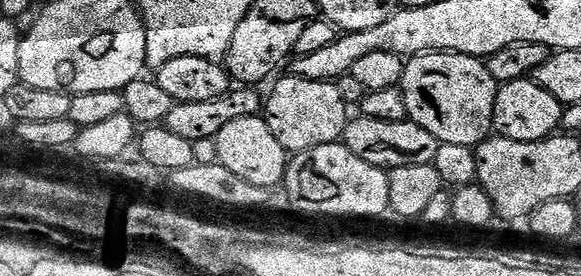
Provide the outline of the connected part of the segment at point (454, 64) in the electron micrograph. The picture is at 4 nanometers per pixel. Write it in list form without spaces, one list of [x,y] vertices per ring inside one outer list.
[[[432,53],[406,60],[401,84],[407,117],[429,129],[440,143],[478,148],[493,131],[493,109],[500,89],[486,62],[474,55]]]

